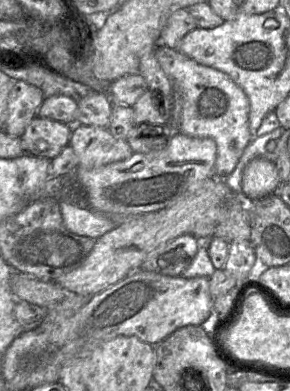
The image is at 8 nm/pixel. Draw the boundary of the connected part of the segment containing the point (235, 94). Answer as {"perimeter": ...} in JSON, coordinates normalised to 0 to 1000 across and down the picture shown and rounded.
{"perimeter":[[[545,113],[531,141],[559,179],[597,217],[617,220],[628,235],[628,302],[621,338],[669,353],[728,353],[748,373],[738,445],[755,458],[772,458],[810,432],[838,386],[872,355],[859,332],[859,256],[834,225],[783,189],[693,166],[666,151],[624,138],[607,125]]]}

